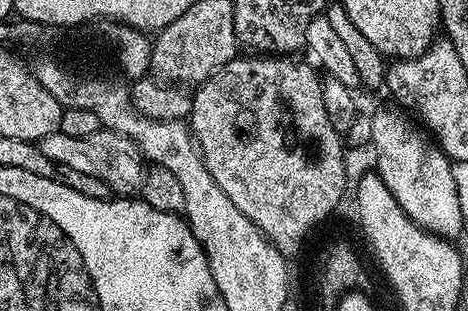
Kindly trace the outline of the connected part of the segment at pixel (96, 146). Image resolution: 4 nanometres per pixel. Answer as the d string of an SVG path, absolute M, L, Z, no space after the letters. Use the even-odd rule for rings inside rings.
M101 129L97 133L89 133L89 137L65 137L65 133L57 130L49 137L38 140L37 146L41 153L45 153L45 157L49 157L49 161L69 165L69 169L77 169L77 173L105 181L107 188L116 196L134 196L143 186L143 154L132 139L119 135L116 131Z

